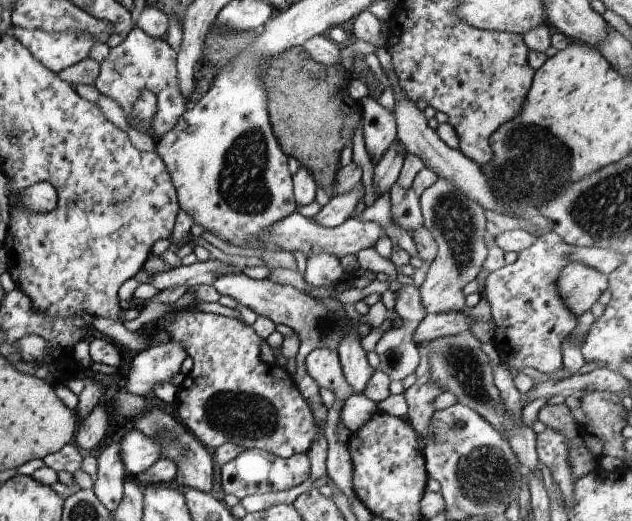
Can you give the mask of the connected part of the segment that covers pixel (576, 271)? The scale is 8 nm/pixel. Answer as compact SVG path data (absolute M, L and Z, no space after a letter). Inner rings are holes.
M569 262L561 270L557 282L558 292L566 303L568 310L576 315L577 322L579 321L579 316L591 309L593 303L608 289L608 279L609 276L607 274L601 273L598 269L581 262Z

